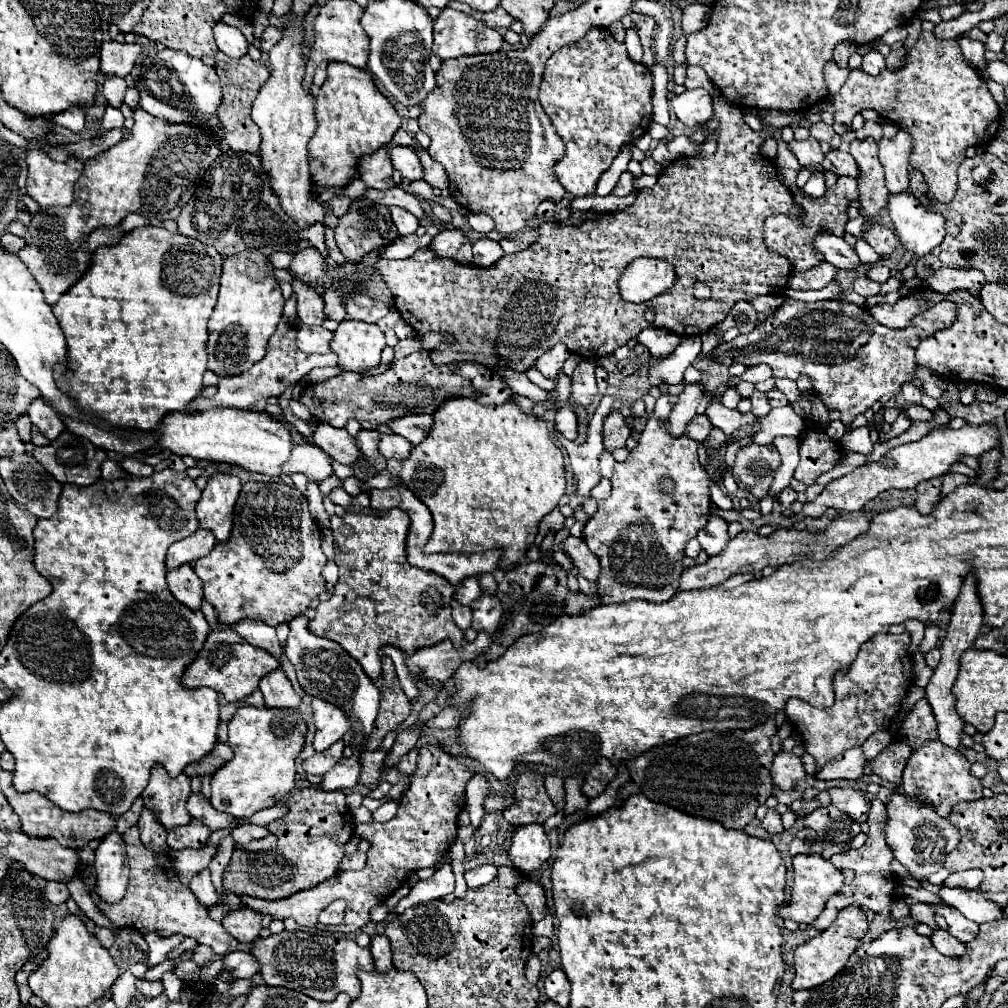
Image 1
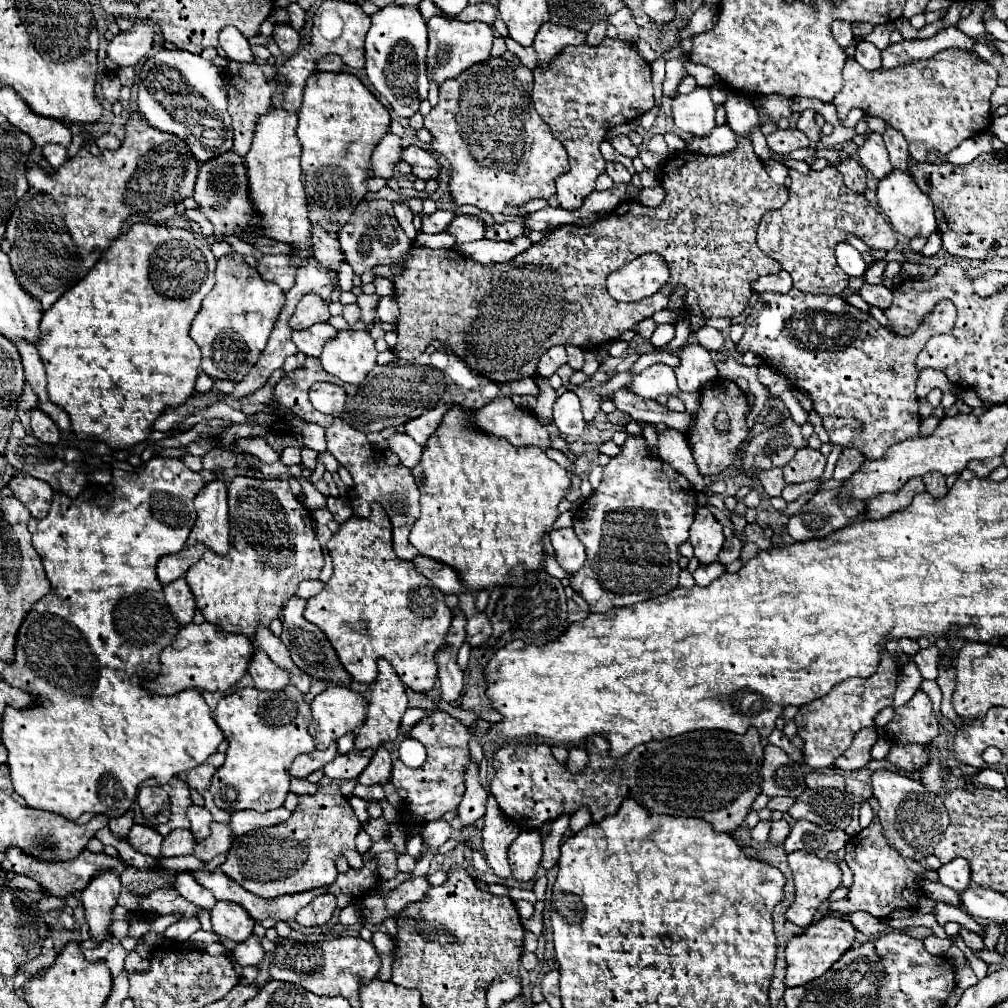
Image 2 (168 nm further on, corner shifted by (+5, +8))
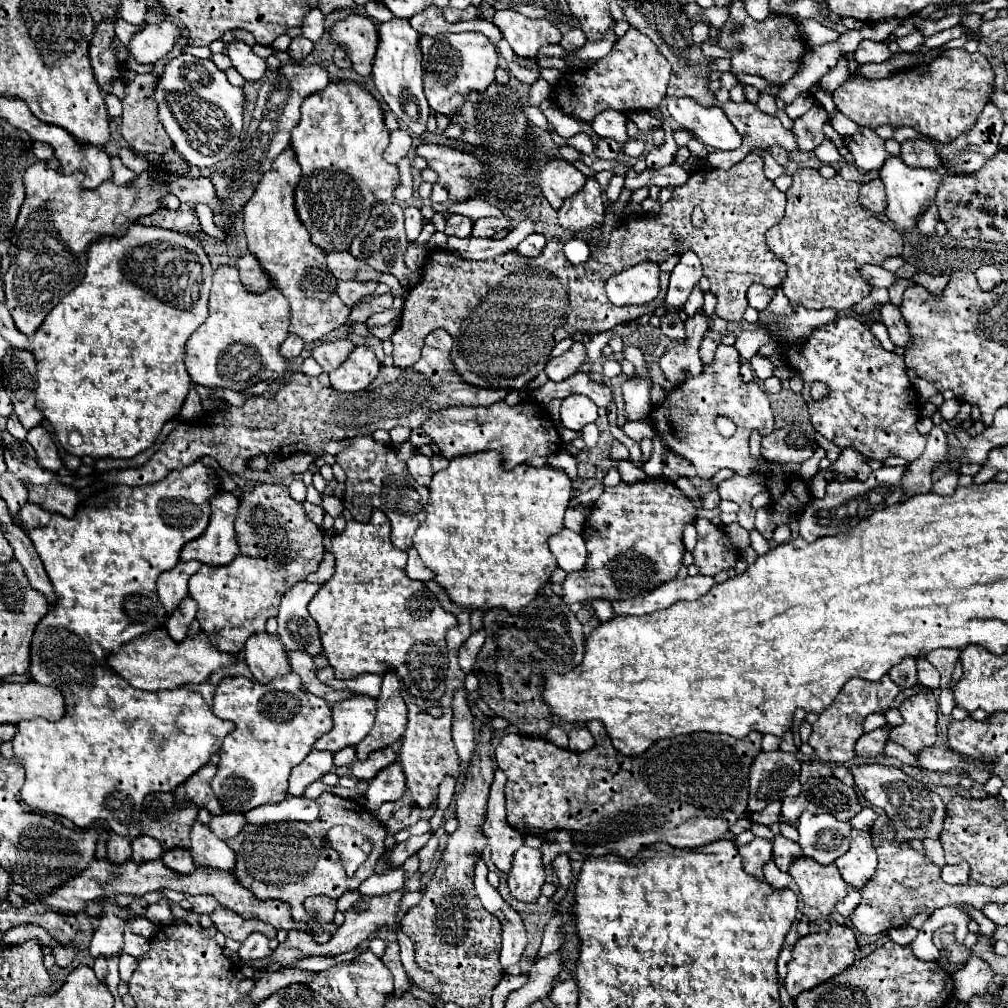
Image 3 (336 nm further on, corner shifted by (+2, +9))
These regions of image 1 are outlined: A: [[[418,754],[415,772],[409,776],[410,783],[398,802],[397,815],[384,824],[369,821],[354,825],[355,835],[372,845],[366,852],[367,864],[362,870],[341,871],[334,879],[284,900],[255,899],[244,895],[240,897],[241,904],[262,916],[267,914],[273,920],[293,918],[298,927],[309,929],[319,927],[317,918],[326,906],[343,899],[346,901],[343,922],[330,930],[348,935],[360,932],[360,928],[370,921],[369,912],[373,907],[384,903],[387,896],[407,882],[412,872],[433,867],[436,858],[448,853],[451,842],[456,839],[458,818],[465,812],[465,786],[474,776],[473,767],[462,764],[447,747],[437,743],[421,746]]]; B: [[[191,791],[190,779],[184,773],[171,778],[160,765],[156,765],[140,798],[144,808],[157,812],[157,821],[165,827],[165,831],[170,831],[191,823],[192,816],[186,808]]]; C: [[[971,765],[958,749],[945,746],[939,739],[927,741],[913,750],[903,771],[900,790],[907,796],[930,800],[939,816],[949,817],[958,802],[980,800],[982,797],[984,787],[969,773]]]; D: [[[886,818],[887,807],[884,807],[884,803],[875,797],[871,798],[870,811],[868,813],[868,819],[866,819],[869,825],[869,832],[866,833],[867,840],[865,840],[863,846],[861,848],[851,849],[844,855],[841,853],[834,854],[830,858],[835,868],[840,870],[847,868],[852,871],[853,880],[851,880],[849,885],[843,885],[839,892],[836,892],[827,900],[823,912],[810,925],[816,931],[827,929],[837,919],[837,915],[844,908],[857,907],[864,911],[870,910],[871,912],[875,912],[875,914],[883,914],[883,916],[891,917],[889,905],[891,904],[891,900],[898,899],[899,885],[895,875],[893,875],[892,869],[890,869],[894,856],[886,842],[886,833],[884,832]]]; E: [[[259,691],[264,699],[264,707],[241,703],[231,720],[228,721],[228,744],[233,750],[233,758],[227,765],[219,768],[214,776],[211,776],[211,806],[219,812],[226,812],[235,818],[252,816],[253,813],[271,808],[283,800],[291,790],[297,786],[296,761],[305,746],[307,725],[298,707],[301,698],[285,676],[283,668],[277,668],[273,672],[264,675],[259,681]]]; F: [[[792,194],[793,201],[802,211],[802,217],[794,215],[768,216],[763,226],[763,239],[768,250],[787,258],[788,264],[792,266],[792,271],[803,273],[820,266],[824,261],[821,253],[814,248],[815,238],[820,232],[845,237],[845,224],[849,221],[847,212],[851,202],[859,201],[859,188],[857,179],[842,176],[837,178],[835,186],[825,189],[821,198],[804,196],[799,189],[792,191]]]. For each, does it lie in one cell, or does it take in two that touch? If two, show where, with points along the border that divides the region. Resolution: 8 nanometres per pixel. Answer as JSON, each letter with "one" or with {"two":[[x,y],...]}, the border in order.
{"A":"one","B":"one","C":"one","D":"one","E":{"two":[[264,707],[281,707],[297,708]]},"F":"one"}

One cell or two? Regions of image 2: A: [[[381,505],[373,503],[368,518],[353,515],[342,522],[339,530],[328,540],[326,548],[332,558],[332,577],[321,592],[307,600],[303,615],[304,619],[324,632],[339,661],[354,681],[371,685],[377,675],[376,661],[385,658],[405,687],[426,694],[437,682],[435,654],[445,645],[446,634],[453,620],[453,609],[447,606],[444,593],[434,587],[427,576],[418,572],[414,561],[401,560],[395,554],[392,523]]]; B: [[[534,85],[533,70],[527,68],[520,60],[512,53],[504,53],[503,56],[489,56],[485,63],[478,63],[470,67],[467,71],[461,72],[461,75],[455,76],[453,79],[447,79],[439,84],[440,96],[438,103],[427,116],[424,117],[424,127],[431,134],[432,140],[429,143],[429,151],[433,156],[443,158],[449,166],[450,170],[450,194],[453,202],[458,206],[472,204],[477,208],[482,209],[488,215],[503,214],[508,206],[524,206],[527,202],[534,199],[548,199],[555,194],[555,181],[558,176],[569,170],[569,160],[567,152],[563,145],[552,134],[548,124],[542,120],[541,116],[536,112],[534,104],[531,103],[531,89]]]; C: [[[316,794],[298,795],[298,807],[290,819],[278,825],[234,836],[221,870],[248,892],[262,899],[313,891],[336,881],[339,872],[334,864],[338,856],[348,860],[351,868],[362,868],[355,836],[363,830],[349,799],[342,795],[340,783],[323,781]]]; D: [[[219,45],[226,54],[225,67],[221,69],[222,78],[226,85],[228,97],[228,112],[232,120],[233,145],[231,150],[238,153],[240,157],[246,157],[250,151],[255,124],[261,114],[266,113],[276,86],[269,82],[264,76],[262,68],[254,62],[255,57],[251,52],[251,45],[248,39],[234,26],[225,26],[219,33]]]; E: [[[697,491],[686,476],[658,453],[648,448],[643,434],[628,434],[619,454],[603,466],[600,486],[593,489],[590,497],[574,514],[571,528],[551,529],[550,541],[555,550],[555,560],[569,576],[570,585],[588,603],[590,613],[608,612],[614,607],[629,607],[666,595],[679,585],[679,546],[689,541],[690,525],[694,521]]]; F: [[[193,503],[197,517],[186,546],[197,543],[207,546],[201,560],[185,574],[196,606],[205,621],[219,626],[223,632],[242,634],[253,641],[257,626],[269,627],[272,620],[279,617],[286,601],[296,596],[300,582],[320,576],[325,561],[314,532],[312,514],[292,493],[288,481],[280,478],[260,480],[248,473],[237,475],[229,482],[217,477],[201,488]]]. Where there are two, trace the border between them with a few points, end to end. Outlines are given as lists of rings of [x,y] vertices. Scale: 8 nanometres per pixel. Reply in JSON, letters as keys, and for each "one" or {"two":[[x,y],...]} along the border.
{"A":"one","B":"one","C":"one","D":{"two":[[226,57],[229,56],[238,62],[253,61]]},"E":{"two":[[571,528],[582,544],[586,558],[576,571],[568,575]]},"F":{"two":[[228,482],[226,500],[229,548],[224,554],[207,549]]}}

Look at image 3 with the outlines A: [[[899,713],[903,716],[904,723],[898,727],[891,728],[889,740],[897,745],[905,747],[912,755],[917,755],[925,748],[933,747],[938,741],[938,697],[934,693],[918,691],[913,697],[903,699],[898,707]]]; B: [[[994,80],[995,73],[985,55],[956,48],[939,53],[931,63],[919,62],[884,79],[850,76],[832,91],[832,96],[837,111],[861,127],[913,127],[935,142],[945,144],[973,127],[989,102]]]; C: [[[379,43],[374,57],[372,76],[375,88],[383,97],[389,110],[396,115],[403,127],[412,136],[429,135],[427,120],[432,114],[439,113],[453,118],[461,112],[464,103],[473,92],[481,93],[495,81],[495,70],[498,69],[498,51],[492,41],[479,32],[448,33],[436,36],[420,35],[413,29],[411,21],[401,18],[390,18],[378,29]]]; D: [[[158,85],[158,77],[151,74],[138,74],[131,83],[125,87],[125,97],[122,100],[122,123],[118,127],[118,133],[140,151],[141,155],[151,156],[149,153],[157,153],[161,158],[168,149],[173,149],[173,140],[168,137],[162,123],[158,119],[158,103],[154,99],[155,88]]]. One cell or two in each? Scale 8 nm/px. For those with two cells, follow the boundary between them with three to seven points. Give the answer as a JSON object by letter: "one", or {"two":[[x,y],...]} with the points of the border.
{"A":"one","B":"one","C":{"two":[[420,35],[418,47],[421,53],[423,92],[426,103],[433,113]]},"D":"one"}

